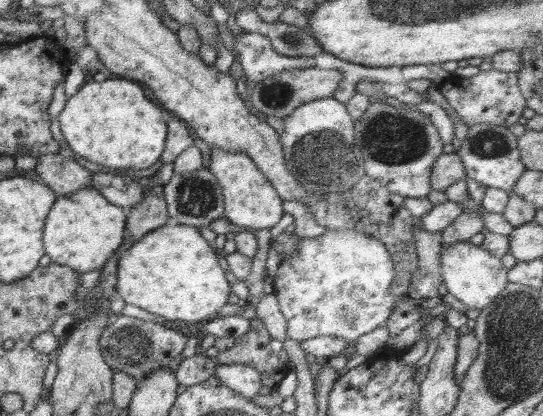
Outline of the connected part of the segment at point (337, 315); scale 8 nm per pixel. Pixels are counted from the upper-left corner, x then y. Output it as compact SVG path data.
M333 230L325 231L321 236L315 238L303 237L298 244L296 253L290 259L280 262L274 281L268 285L273 286L271 291L277 297L280 311L285 317L287 339L301 342L309 338L316 338L317 336L335 336L335 338L341 338L341 340L345 340L349 344L350 342L355 343L361 334L371 332L371 330L375 330L375 328L379 328L380 326L386 326L387 319L394 311L395 296L390 294L390 286L394 278L395 267L393 256L390 255L390 252L380 240L367 236L364 232L359 232L358 230Z

